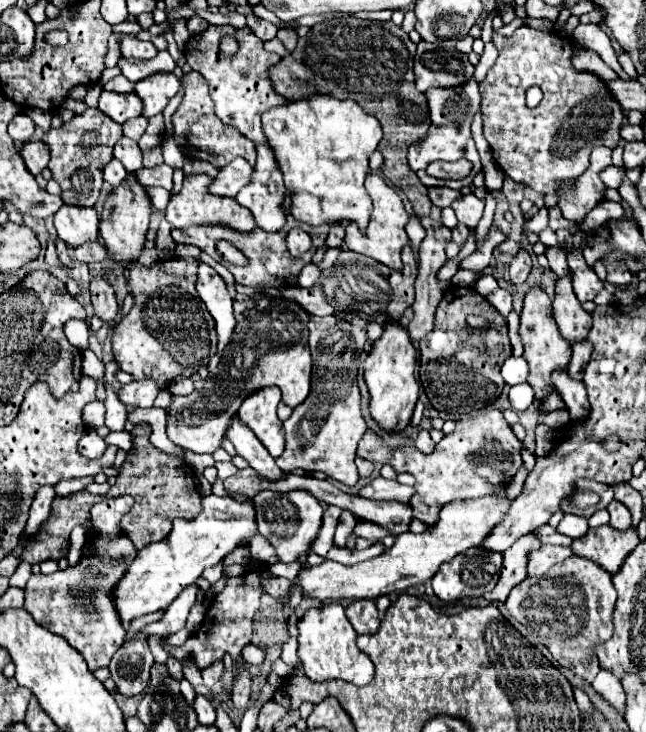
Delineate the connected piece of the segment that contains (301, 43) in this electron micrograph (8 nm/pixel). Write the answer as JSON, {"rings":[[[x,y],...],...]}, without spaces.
{"rings":[[[330,19],[314,25],[308,35],[298,39],[296,49],[282,57],[268,77],[276,93],[284,99],[300,99],[310,93],[326,93],[338,99],[358,101],[364,111],[374,115],[384,131],[380,153],[384,155],[384,177],[410,199],[418,217],[430,215],[430,199],[426,187],[408,169],[406,151],[414,141],[420,141],[430,127],[430,115],[424,93],[414,87],[414,61],[416,45],[408,33],[392,21],[362,21],[362,19]]]}

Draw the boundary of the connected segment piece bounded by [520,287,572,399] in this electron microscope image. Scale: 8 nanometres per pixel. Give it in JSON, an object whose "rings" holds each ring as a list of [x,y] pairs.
{"rings":[[[532,287],[526,293],[524,309],[522,309],[522,315],[520,315],[520,337],[522,337],[522,343],[524,343],[524,359],[530,365],[528,383],[536,391],[536,397],[542,399],[542,397],[546,397],[546,393],[552,387],[550,373],[554,369],[566,367],[572,351],[570,351],[570,343],[564,341],[564,337],[560,337],[560,329],[558,329],[558,325],[552,317],[552,301],[546,295],[546,291],[540,289],[540,287]]]}

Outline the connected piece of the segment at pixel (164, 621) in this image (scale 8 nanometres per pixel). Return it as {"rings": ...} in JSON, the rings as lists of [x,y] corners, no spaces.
{"rings":[[[190,585],[188,589],[184,589],[184,591],[180,593],[180,597],[176,597],[176,599],[172,601],[172,605],[166,609],[164,617],[162,617],[160,621],[156,621],[156,623],[146,625],[142,631],[144,631],[146,635],[156,633],[156,635],[164,637],[164,635],[170,635],[170,633],[176,633],[176,631],[184,629],[186,619],[188,619],[188,615],[190,615],[190,609],[192,609],[192,605],[196,603],[196,589],[198,589],[198,585]]]}

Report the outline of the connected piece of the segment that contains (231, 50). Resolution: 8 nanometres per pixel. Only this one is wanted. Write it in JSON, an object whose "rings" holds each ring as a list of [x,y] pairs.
{"rings":[[[228,35],[220,37],[220,51],[222,51],[224,55],[228,55],[228,57],[236,55],[236,53],[238,53],[238,41],[236,41],[234,37],[228,37]]]}

